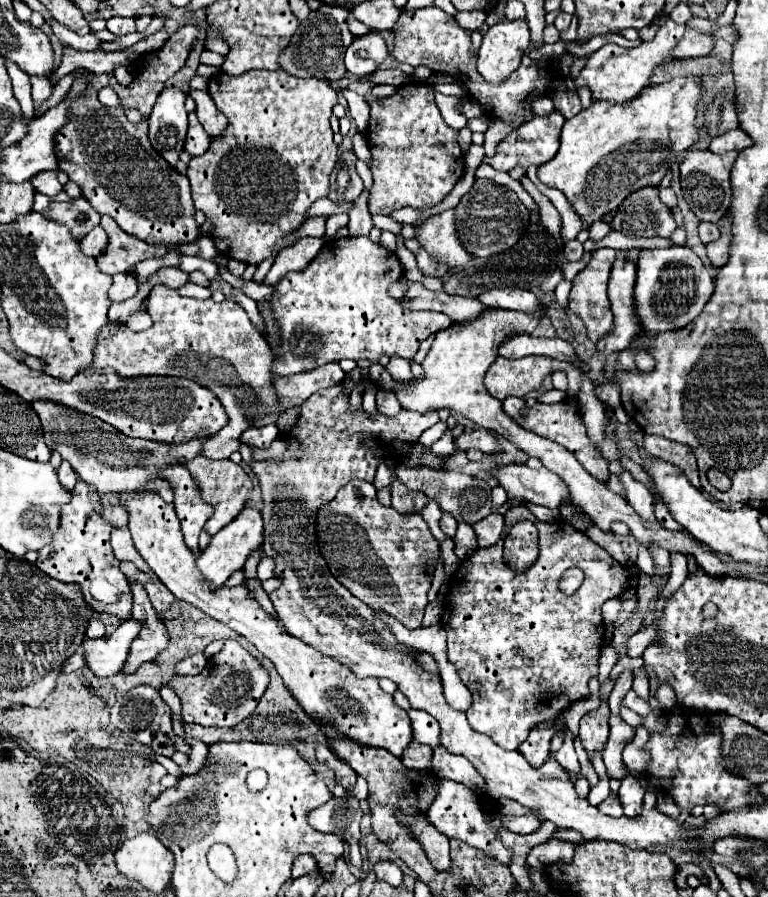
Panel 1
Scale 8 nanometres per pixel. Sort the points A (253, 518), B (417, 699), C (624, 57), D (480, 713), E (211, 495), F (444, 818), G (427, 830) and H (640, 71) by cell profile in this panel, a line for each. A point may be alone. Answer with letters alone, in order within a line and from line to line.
A
B
C H
D
E
F
G

